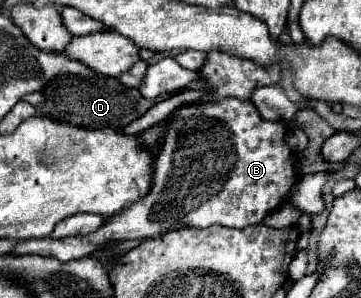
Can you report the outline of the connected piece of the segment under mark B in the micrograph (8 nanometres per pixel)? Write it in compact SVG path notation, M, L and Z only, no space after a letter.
M225 98L221 102L211 104L189 104L177 108L169 116L169 128L163 138L163 150L159 152L155 174L151 180L149 194L123 208L121 212L105 218L105 224L83 238L69 236L69 238L39 238L27 240L17 244L17 254L37 254L37 256L53 256L59 260L75 260L91 256L101 246L121 242L121 240L145 240L165 234L169 230L193 226L193 228L207 228L211 224L227 226L227 228L247 228L251 224L261 224L261 220L275 208L279 208L287 198L291 188L297 182L297 160L295 152L289 150L285 144L285 124L283 122L269 122L261 118L257 108L251 102Z

